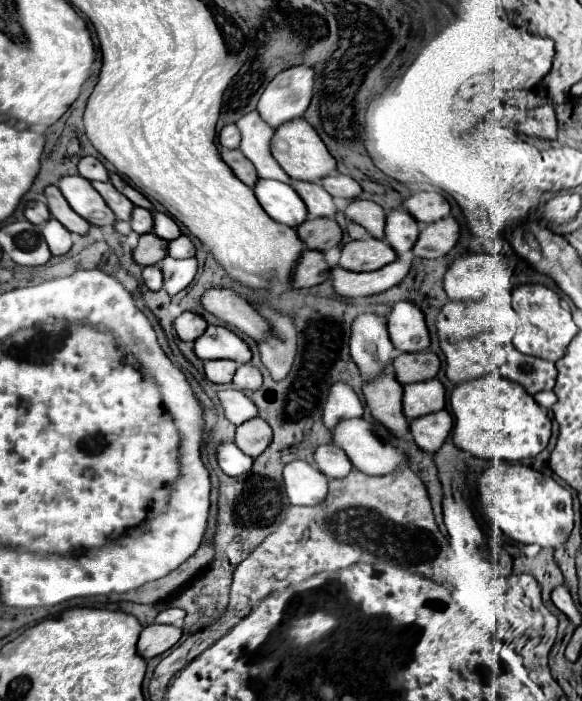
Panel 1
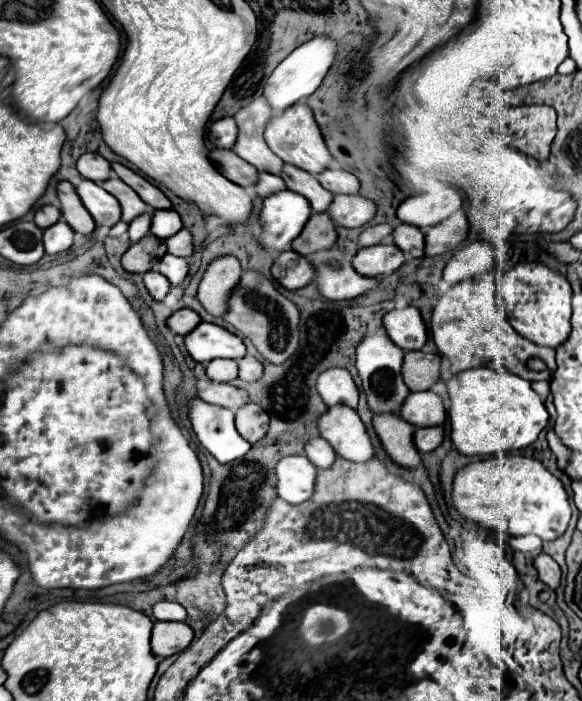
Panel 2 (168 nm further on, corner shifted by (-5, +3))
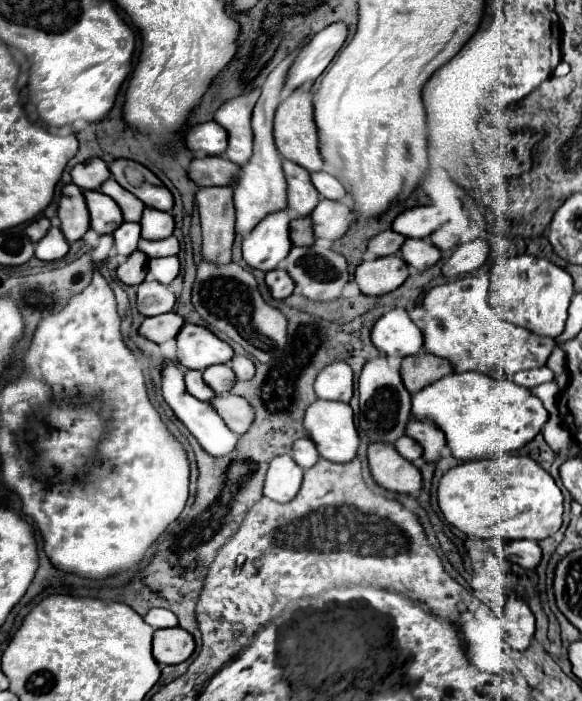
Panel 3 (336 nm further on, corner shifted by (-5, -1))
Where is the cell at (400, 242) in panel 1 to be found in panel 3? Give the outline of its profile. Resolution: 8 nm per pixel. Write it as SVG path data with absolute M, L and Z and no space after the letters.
M406 239L400 255L408 265L412 265L418 271L424 271L424 269L436 265L442 257L440 249L436 249L430 243L430 239Z

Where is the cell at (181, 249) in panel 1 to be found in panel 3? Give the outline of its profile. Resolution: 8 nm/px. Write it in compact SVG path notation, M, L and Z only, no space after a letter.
M166 237L166 239L158 239L158 241L146 241L140 239L138 241L138 251L142 251L148 257L168 257L168 255L178 255L178 239L176 237Z

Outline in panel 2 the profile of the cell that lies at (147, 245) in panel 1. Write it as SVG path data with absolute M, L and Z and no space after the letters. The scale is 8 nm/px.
M148 233L122 255L122 267L130 273L146 273L150 269L156 269L166 251L166 243Z

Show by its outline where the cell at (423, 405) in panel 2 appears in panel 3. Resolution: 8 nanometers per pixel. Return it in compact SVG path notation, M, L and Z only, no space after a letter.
M410 419L410 423L406 425L406 435L416 439L422 445L424 449L422 459L426 463L436 463L440 459L440 451L446 445L446 441L444 441L442 431L438 431L434 425L422 423L418 419Z

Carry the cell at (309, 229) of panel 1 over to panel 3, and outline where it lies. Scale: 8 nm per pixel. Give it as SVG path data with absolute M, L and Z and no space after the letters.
M308 217L290 221L290 241L294 245L312 245L314 243L314 233L312 233Z

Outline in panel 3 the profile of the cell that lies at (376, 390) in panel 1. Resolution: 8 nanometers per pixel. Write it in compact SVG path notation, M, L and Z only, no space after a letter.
M370 445L368 447L368 465L374 481L394 493L402 495L416 495L422 487L422 475L420 471L406 459L398 455L392 447Z

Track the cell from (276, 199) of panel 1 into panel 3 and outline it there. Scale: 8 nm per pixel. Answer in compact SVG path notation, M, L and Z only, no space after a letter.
M286 211L268 215L262 223L258 223L258 227L242 241L242 255L246 265L264 273L276 269L292 247L288 225L290 219Z

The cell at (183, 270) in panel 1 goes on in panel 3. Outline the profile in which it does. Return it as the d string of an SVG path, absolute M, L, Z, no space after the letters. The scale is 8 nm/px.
M160 257L160 259L148 259L148 273L152 279L156 279L162 285L168 285L180 271L178 257Z

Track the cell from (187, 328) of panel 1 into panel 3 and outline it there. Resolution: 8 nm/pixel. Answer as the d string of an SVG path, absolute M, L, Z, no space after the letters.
M166 313L166 315L158 315L158 317L146 317L140 327L138 333L158 345L162 345L168 339L174 339L182 327L184 319L176 313Z

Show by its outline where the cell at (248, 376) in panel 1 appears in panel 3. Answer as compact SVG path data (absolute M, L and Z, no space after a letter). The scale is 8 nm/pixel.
M234 355L228 363L232 367L232 371L236 373L236 379L252 379L254 377L254 363L248 357L242 355Z

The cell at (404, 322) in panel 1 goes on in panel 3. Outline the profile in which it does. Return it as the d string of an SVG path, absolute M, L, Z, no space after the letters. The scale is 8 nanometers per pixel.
M394 309L376 321L372 329L372 343L384 355L408 357L422 349L422 331L404 309Z

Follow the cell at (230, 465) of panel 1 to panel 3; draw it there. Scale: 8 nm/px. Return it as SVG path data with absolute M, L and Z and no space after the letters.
M170 359L162 361L162 397L170 405L170 409L176 413L176 417L188 427L188 431L198 439L198 443L210 455L222 457L222 455L228 455L234 449L234 441L238 441L238 437L226 427L226 423L222 423L222 419L218 417L214 407L210 407L210 403L198 401L186 391L186 387L184 387L184 367L180 367L178 363L174 363Z

